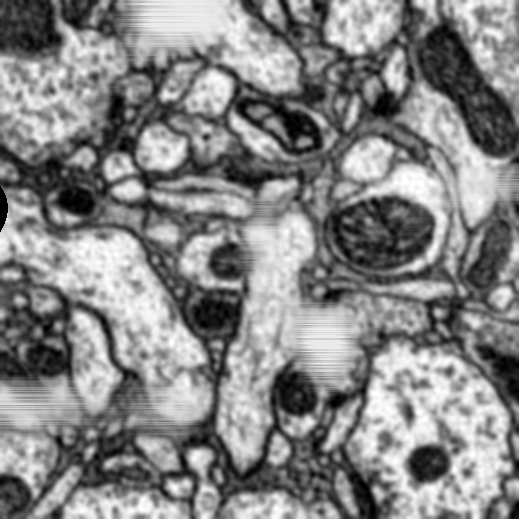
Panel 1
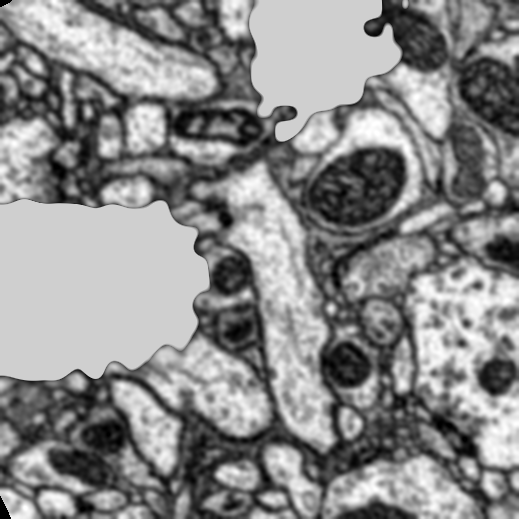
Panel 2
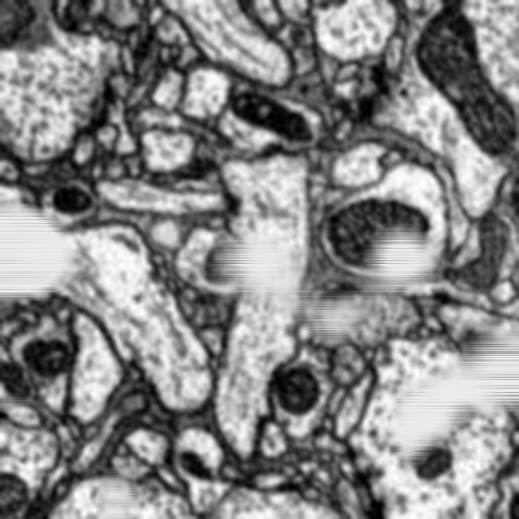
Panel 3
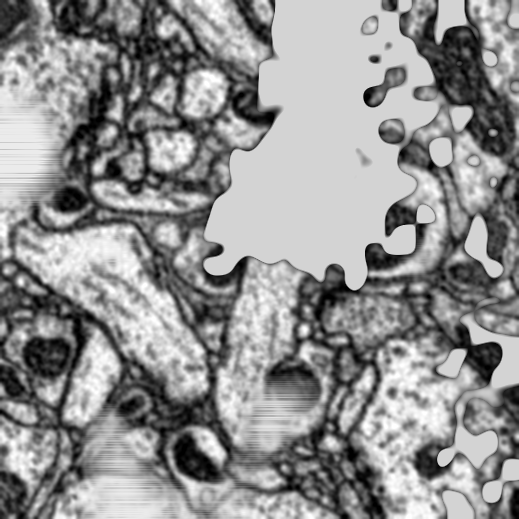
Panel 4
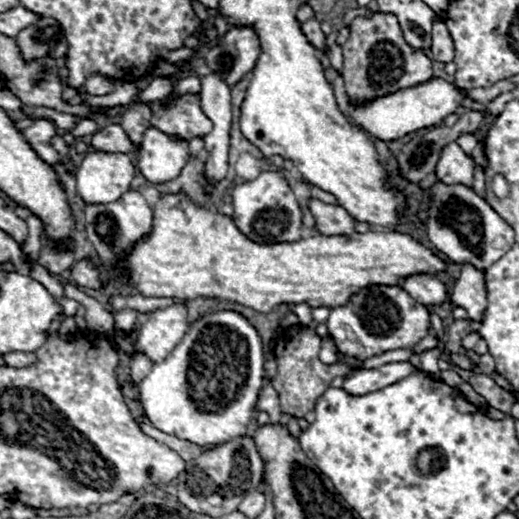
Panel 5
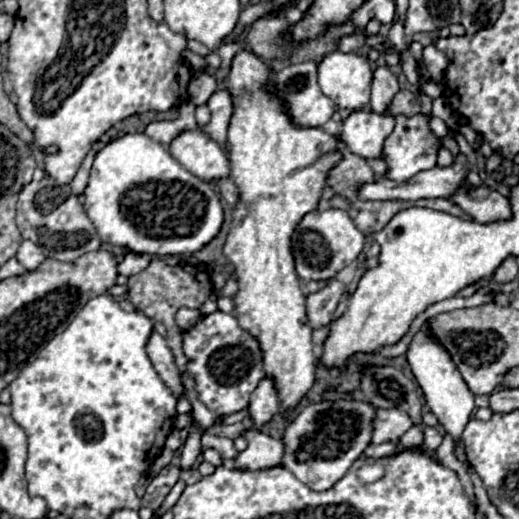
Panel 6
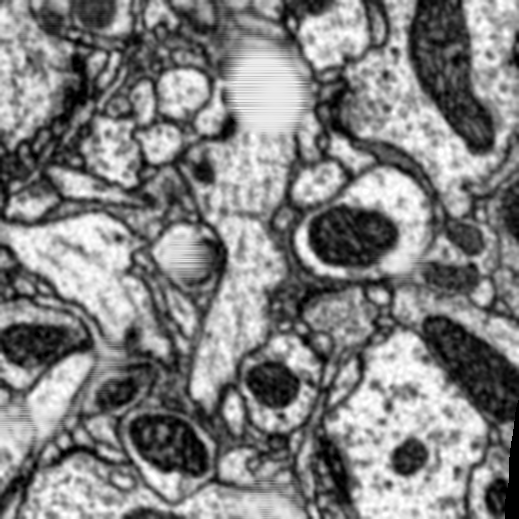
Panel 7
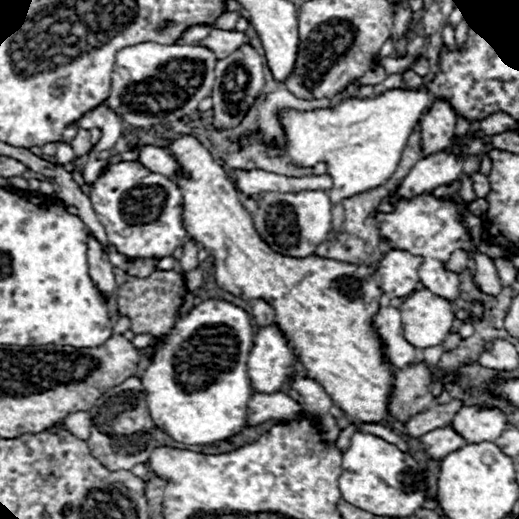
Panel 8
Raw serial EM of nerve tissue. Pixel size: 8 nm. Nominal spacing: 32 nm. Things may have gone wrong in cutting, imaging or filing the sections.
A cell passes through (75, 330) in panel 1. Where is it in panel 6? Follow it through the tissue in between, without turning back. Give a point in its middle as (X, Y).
(448, 398)

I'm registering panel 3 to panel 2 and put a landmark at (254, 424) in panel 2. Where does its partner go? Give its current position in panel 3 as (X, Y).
(188, 408)

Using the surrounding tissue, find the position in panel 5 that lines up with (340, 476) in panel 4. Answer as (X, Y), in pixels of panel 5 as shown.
(461, 371)

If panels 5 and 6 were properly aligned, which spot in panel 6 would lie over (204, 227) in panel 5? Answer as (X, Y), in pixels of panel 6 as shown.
(302, 183)

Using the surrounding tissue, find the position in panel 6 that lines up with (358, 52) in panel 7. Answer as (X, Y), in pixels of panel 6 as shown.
(176, 24)

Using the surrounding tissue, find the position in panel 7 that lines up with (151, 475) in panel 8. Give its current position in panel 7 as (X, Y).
(476, 203)

